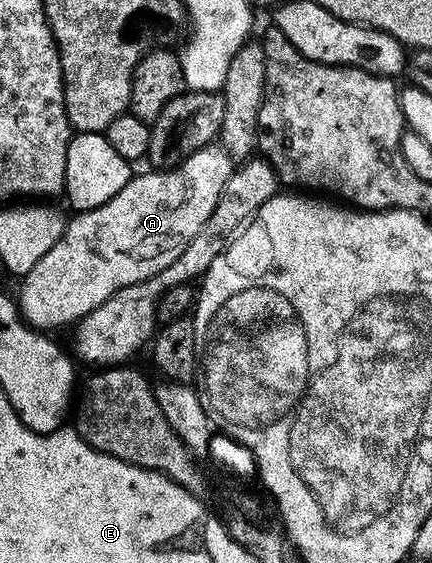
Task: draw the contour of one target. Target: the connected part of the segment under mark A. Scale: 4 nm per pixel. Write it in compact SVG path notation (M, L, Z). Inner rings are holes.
M212 144L193 152L179 166L169 170L152 169L152 174L136 173L105 204L92 210L76 213L75 219L68 221L63 227L63 235L58 242L52 242L47 250L38 255L33 268L22 275L23 287L17 293L19 313L28 326L40 332L55 332L58 326L70 327L84 318L97 304L105 304L113 292L125 288L129 284L137 284L137 280L145 280L165 264L173 264L181 252L201 232L201 224L209 220L213 208L219 203L221 188L225 188L225 180L229 180L233 169L233 160L227 151L218 144Z

